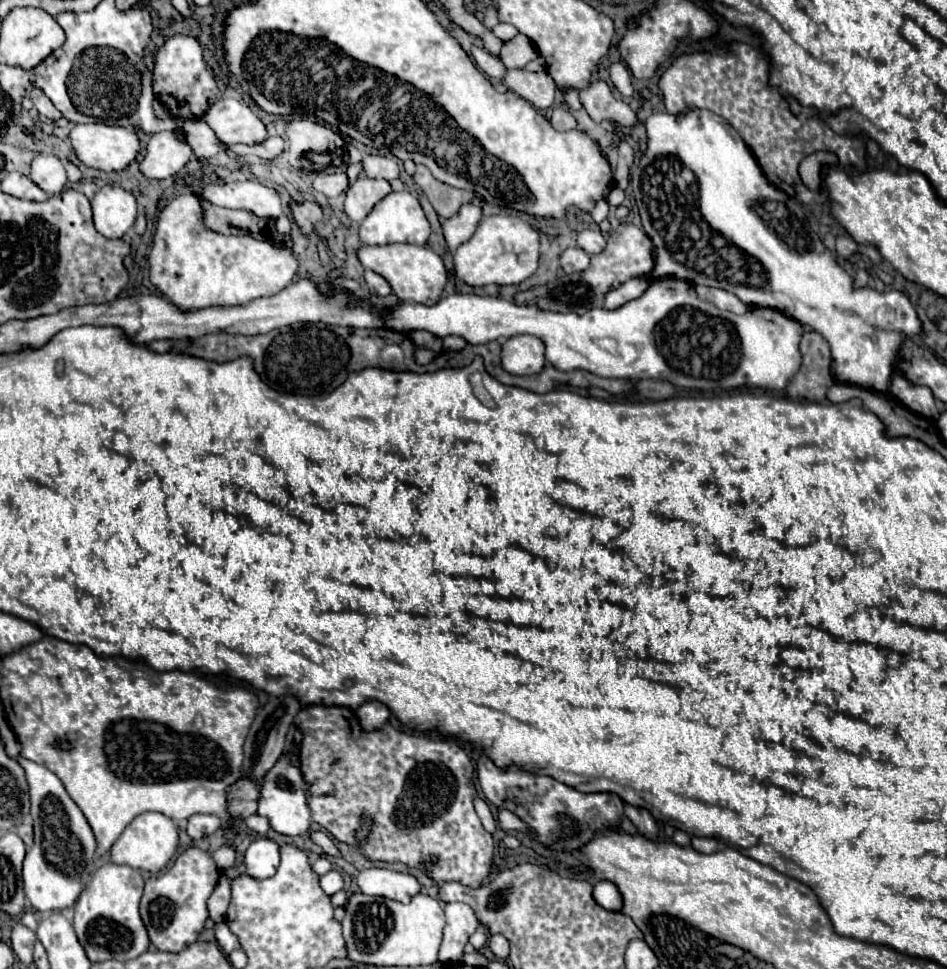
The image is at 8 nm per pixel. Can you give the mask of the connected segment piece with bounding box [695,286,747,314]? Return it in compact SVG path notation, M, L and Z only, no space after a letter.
M695 286L699 298L719 306L721 310L729 310L733 314L745 314L747 312L747 306L731 292L727 290L721 290L721 288L709 288L709 286Z

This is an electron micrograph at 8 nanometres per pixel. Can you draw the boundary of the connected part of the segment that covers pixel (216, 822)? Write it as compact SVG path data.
M193 814L189 818L187 834L193 840L201 840L205 836L211 836L215 830L219 830L219 826L221 826L221 818L217 818L215 814Z

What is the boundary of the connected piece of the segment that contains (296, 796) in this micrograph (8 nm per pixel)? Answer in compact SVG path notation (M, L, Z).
M289 754L281 756L279 762L273 766L273 770L269 770L269 774L263 778L257 814L267 816L271 828L277 830L279 834L301 836L311 830L313 820L311 820L311 812L307 810L307 784L303 782L299 766L289 764Z

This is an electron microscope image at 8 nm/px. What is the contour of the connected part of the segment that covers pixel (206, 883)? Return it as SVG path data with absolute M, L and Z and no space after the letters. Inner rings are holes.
M187 848L177 856L175 864L167 872L147 880L141 898L141 918L157 950L179 952L199 938L207 920L205 902L211 896L213 888L217 886L217 880L219 880L217 864L213 862L211 854L199 848Z

